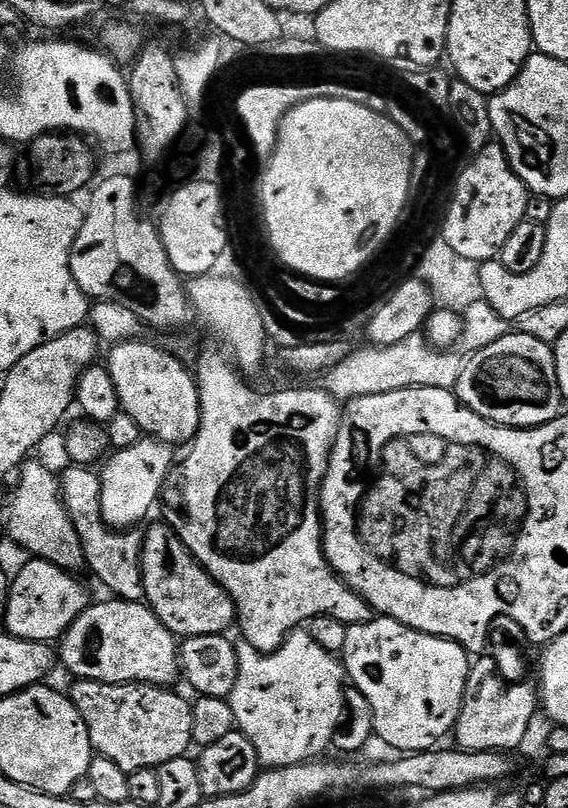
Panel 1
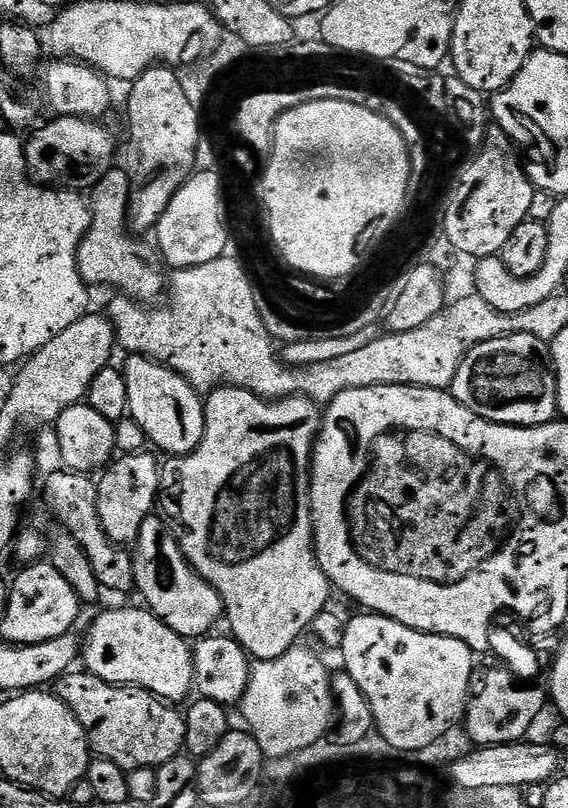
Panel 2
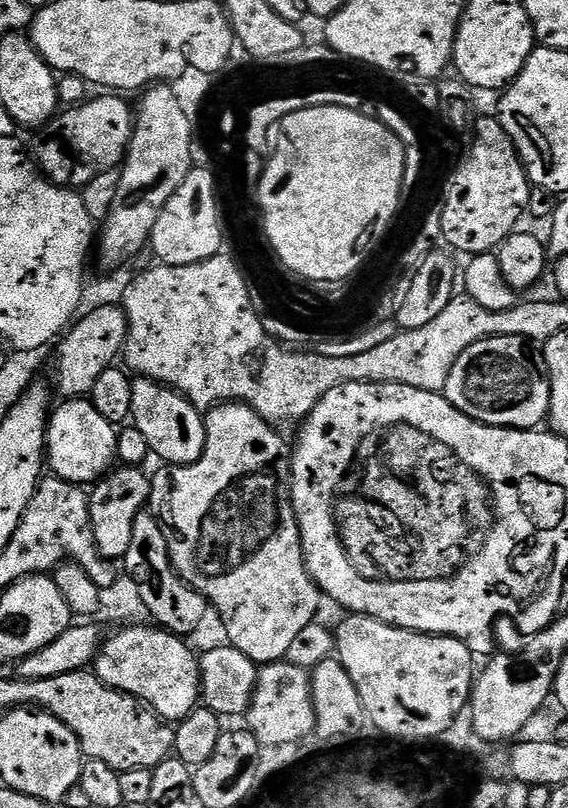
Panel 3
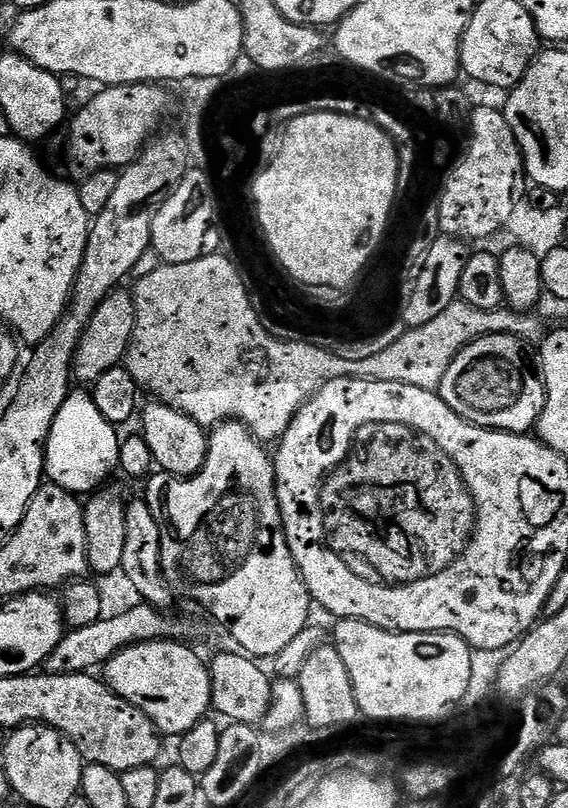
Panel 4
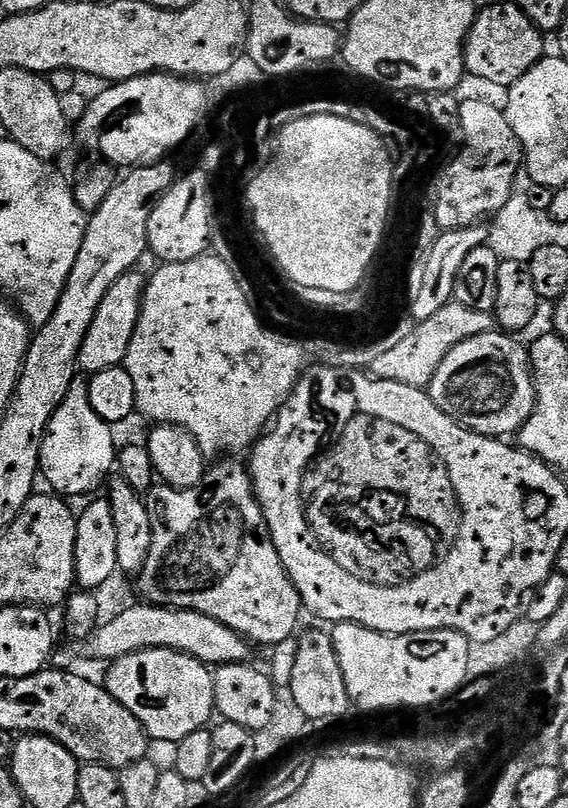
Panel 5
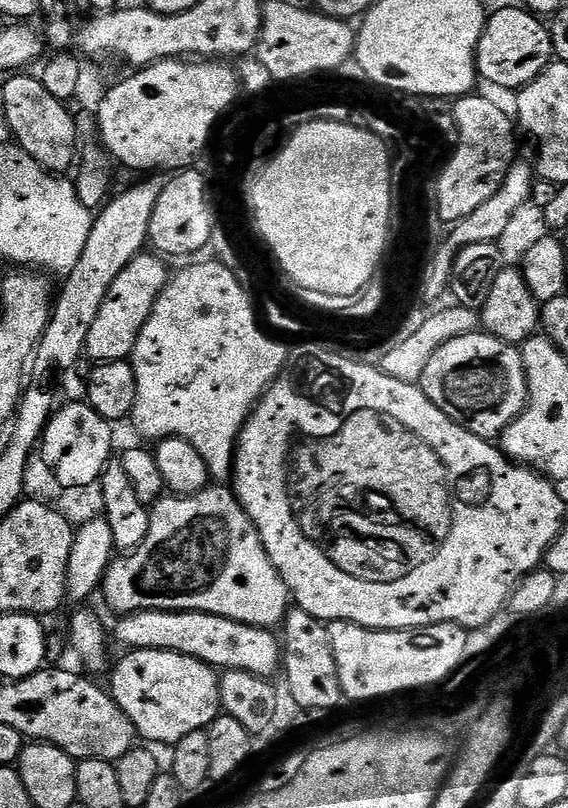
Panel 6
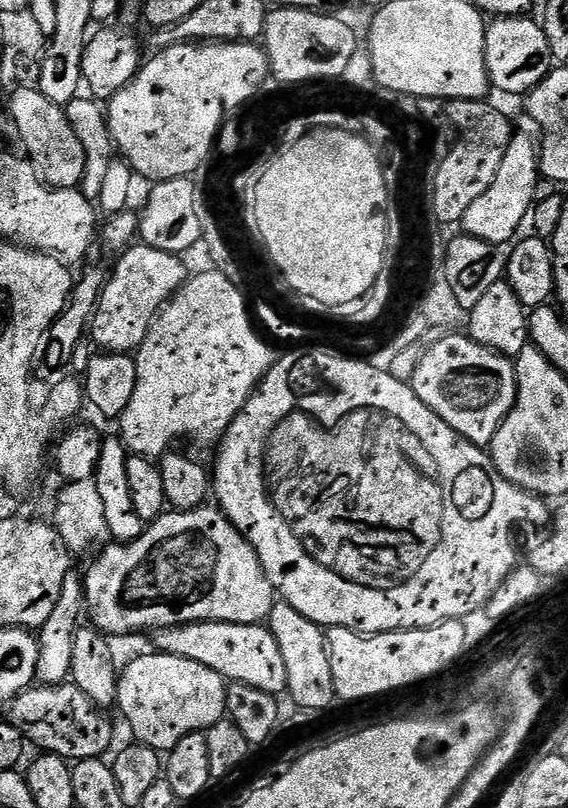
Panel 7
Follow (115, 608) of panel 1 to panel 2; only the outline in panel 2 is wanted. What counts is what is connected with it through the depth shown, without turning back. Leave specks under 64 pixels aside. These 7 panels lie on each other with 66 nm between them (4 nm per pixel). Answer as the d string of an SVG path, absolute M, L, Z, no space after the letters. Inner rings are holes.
M147 607L140 608L112 608L104 612L88 628L88 633L82 636L82 664L83 667L107 684L123 684L130 688L141 688L152 692L165 702L187 701L188 691L193 691L192 682L192 649L189 641L183 636L174 634L170 626L166 626Z

